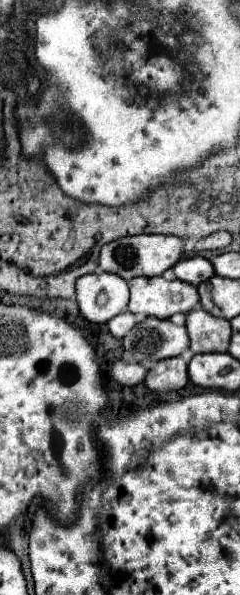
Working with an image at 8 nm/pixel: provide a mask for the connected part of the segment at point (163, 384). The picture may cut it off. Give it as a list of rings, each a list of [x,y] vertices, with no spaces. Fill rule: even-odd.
[[[182,357],[158,361],[146,375],[146,387],[154,393],[180,391],[188,383],[186,361]]]

